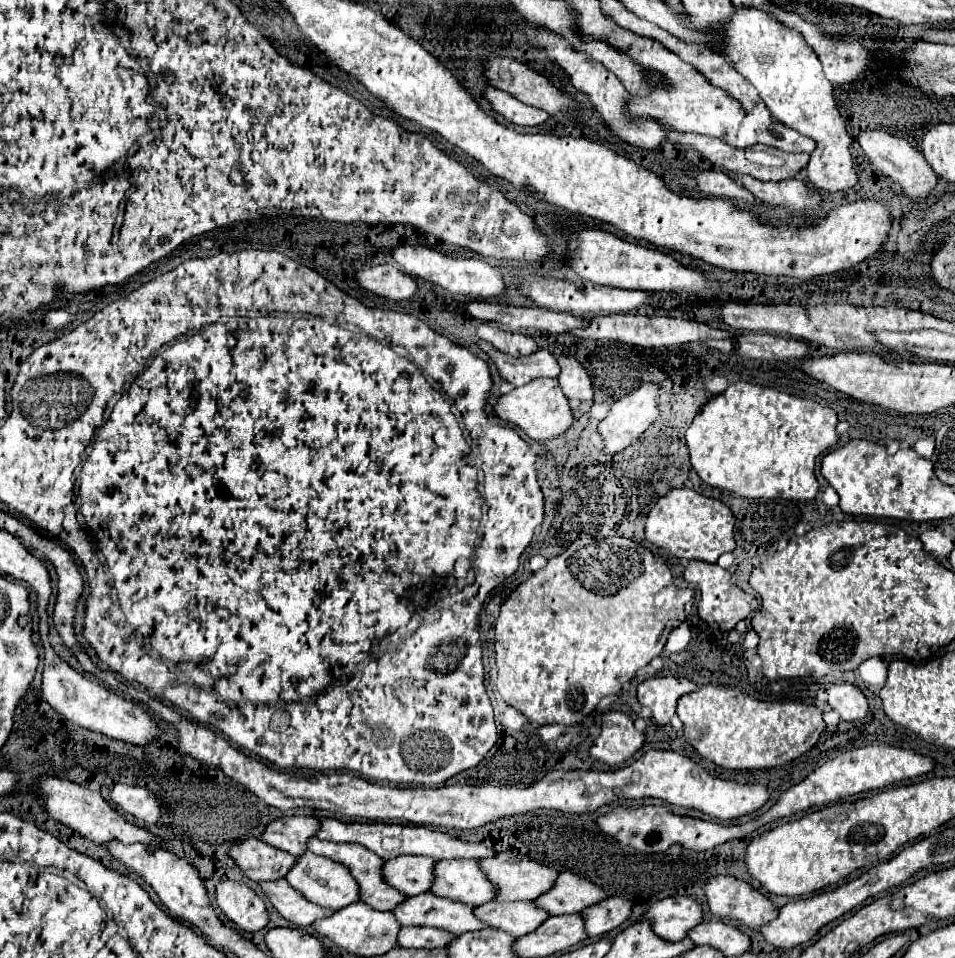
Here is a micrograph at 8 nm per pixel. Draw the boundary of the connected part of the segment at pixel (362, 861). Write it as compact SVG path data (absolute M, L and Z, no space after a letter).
M310 837L308 843L306 843L308 851L316 853L316 855L324 855L324 857L330 857L332 861L338 861L340 865L348 867L350 869L350 875L356 879L358 883L358 889L360 889L360 901L370 905L372 909L376 911L390 911L392 907L398 905L400 899L404 899L404 895L400 895L398 891L394 891L392 887L388 887L384 881L382 881L382 863L384 859L380 859L378 855L374 855L372 851L368 851L366 847L362 845L356 845L356 843L332 843L332 841L320 841L316 837Z

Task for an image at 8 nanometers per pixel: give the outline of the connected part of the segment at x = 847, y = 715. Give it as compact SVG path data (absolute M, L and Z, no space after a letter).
M836 683L828 689L828 703L844 721L862 719L868 713L868 701L862 691L850 683Z

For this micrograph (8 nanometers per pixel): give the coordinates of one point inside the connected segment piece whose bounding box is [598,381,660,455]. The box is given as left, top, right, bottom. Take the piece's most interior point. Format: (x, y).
(631, 415)

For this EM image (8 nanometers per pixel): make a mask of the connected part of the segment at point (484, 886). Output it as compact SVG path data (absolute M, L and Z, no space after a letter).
M456 859L436 861L430 893L460 903L482 905L494 897L494 887L478 869L474 859Z

